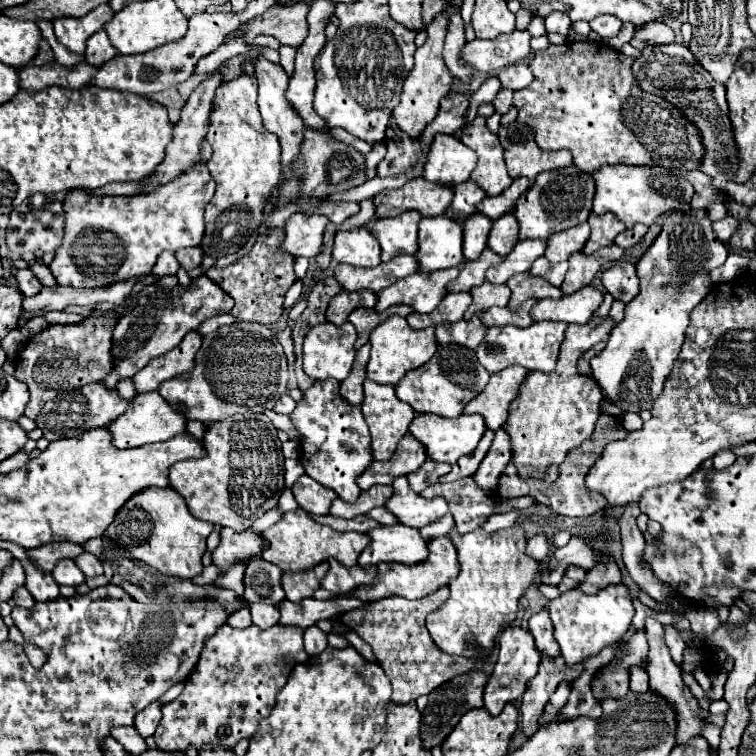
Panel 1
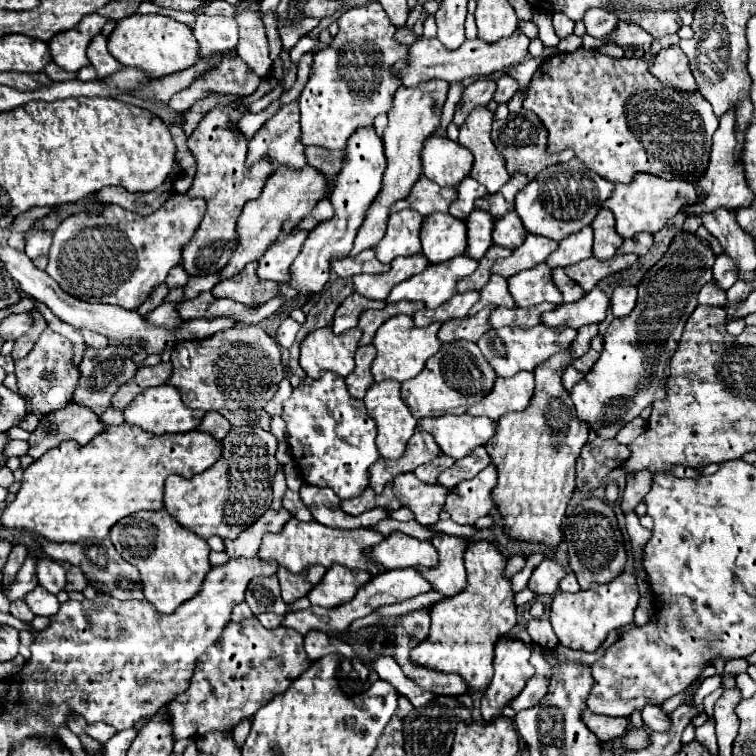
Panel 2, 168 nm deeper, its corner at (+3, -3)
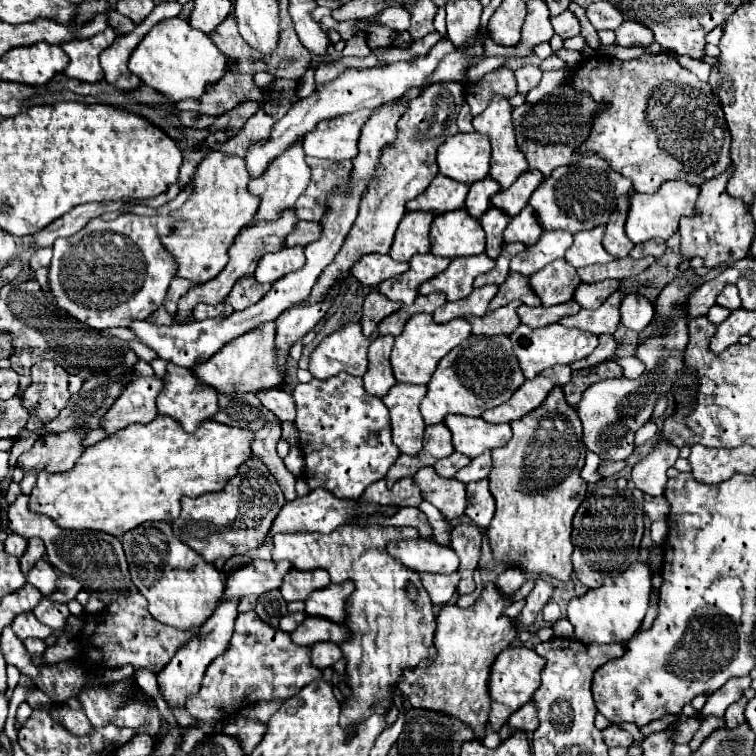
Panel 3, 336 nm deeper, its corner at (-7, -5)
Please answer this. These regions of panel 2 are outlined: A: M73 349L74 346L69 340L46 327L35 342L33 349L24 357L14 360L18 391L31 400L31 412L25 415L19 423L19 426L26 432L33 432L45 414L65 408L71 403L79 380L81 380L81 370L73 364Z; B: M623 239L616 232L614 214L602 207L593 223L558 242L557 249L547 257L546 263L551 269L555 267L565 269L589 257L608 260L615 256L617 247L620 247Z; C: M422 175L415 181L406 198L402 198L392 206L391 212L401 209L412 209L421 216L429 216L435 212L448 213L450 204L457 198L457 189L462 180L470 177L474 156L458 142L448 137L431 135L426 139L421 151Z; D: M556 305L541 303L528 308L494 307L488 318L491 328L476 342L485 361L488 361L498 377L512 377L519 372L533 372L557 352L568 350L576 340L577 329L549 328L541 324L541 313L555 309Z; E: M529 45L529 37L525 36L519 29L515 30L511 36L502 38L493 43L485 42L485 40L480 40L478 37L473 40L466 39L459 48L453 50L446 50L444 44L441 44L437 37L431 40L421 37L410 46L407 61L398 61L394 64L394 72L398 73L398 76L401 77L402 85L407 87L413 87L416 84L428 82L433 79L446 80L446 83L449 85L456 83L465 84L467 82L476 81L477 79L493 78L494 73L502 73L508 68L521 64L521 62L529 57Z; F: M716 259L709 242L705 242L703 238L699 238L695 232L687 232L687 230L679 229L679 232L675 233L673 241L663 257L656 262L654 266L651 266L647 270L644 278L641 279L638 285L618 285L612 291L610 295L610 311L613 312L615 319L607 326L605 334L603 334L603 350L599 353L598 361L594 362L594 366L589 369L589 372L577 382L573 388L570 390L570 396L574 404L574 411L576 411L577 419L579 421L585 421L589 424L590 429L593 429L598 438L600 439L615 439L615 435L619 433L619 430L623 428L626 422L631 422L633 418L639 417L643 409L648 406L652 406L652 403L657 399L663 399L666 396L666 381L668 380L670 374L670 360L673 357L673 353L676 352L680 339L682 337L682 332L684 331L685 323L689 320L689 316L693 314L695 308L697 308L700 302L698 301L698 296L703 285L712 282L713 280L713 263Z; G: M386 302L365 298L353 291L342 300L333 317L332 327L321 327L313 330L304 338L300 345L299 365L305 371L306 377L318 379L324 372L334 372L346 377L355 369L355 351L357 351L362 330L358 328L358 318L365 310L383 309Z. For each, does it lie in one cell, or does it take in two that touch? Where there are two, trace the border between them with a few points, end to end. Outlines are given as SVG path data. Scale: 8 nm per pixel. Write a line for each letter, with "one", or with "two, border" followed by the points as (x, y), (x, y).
A: one
B: two, border (590, 224), (593, 233), (592, 256)
C: two, border (422, 175), (440, 186), (455, 187)
D: two, border (540, 324), (538, 323), (531, 327), (502, 326), (491, 328)
E: one
F: two, border (638, 285), (637, 296), (632, 309), (627, 315), (615, 318)
G: two, border (332, 327), (334, 333), (339, 333), (350, 327), (357, 327)

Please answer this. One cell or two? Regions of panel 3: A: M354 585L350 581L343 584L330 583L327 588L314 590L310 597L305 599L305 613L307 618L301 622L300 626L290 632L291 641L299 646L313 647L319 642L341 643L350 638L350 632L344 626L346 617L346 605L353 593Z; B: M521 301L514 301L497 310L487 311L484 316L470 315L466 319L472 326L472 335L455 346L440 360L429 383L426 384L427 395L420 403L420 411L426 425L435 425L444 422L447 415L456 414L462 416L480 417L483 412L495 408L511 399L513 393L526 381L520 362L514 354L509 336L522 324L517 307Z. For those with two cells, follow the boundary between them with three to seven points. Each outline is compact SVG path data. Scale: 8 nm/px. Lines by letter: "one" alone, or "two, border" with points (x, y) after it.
A: two, border (307, 615), (317, 615), (343, 624)
B: two, border (472, 335), (502, 333), (508, 336)

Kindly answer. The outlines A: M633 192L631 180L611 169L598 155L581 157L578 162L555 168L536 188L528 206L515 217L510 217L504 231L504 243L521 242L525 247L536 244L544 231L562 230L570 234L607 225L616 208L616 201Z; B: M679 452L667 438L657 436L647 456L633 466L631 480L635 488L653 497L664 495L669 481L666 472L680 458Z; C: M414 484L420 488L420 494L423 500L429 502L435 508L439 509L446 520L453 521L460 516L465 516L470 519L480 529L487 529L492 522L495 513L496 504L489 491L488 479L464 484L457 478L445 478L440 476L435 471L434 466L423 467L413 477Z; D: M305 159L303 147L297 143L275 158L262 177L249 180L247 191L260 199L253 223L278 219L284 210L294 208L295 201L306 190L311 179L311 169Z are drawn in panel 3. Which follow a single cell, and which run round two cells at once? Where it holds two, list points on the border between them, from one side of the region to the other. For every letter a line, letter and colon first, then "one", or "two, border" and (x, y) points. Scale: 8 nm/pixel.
A: two, border (528, 205), (534, 212), (534, 216), (543, 231)
B: one
C: two, border (466, 485), (467, 505), (463, 511), (464, 515)
D: one

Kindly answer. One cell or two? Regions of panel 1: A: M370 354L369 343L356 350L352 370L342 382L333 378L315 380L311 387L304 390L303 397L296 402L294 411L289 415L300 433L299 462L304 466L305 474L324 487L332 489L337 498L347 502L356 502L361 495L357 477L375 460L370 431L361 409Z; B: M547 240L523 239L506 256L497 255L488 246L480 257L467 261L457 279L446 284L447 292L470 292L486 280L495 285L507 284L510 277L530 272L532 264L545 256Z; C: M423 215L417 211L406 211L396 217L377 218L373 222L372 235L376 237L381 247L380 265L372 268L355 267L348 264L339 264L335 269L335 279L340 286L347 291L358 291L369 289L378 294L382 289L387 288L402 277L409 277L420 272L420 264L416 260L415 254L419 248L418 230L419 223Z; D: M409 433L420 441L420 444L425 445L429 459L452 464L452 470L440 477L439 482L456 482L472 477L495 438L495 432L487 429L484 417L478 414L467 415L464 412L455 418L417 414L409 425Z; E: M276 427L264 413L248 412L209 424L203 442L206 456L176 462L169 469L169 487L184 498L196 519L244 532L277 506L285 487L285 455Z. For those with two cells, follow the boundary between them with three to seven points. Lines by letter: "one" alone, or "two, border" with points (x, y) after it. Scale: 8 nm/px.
A: two, border (341, 382), (339, 385), (340, 393), (350, 403), (360, 406)
B: two, border (505, 256), (485, 272), (487, 279)
C: two, border (414, 256), (411, 254), (398, 255), (383, 262)
D: two, border (487, 429), (479, 439), (474, 450), (468, 454), (463, 454), (452, 464)
E: one

